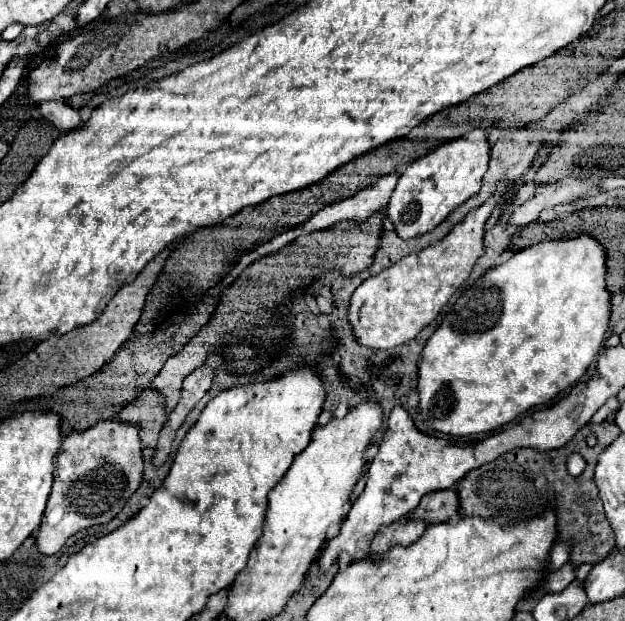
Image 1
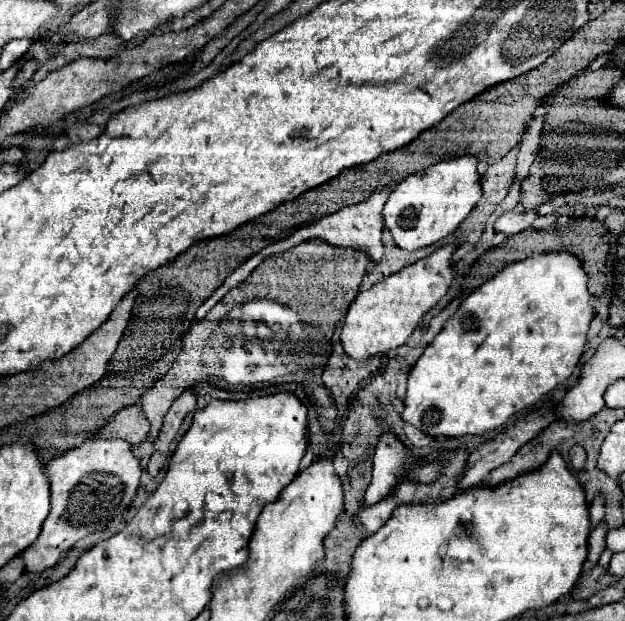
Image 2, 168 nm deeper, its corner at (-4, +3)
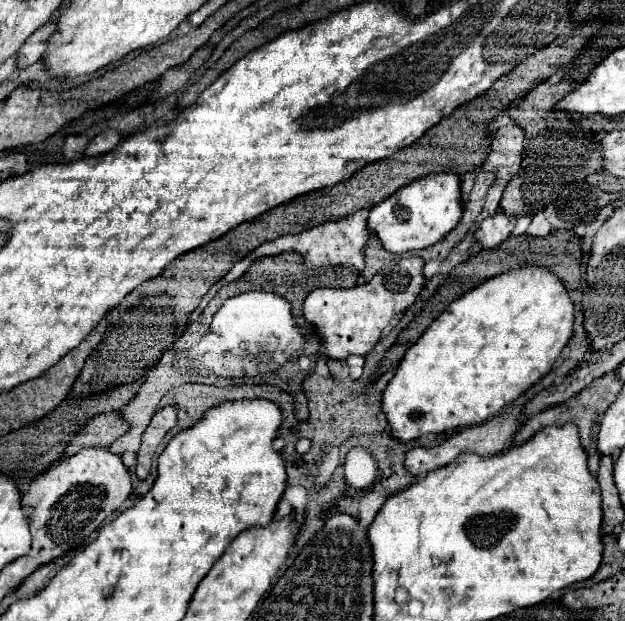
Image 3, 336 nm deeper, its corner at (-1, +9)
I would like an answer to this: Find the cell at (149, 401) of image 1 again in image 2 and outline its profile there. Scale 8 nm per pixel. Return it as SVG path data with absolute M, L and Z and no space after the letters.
M133 404L119 410L99 430L99 438L123 438L129 444L145 442L147 434L149 434L149 422L147 416L143 414L141 404Z

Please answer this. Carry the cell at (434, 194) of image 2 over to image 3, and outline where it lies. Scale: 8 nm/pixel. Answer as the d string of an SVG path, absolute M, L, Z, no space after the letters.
M454 172L430 174L410 182L396 194L374 206L368 216L368 228L374 232L388 252L402 254L410 250L422 250L442 240L462 218L460 176Z

